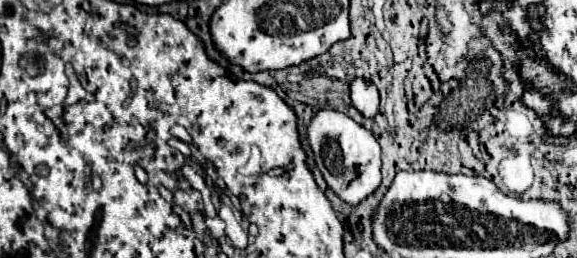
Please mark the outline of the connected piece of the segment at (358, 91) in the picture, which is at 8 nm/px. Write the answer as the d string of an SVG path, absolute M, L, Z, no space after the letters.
M356 77L350 83L350 97L352 97L352 105L364 117L374 117L378 113L378 89L372 81Z

